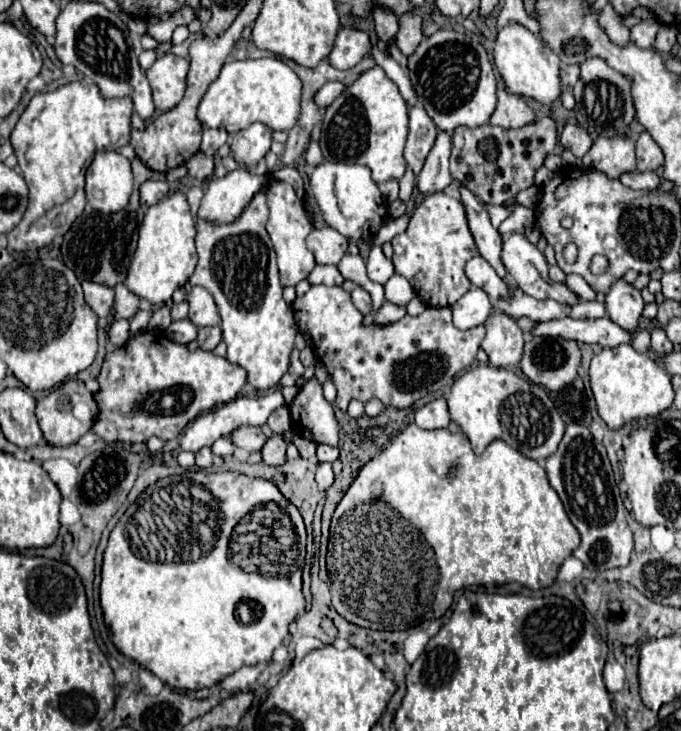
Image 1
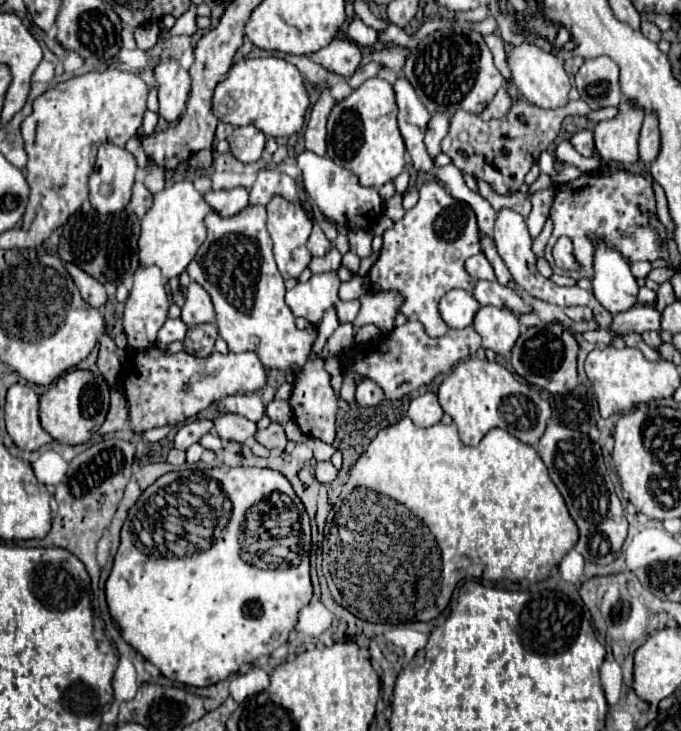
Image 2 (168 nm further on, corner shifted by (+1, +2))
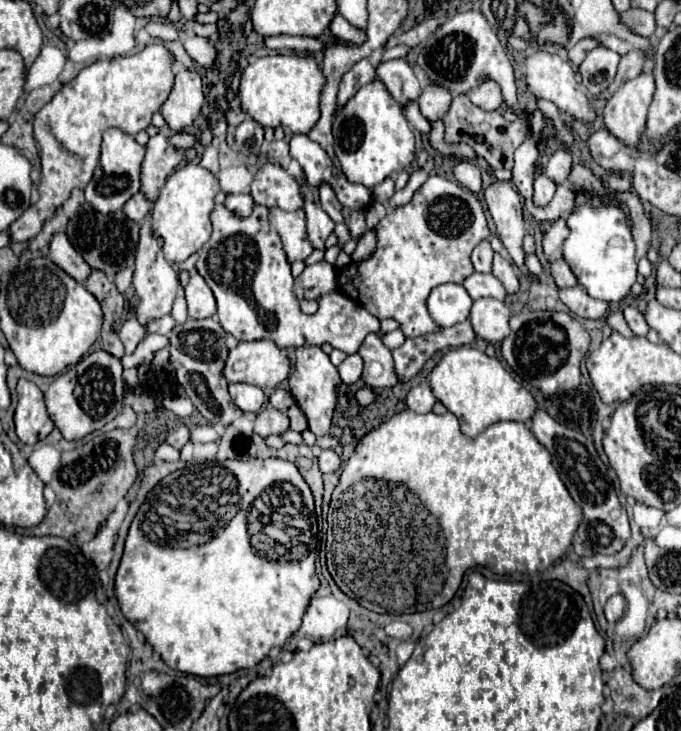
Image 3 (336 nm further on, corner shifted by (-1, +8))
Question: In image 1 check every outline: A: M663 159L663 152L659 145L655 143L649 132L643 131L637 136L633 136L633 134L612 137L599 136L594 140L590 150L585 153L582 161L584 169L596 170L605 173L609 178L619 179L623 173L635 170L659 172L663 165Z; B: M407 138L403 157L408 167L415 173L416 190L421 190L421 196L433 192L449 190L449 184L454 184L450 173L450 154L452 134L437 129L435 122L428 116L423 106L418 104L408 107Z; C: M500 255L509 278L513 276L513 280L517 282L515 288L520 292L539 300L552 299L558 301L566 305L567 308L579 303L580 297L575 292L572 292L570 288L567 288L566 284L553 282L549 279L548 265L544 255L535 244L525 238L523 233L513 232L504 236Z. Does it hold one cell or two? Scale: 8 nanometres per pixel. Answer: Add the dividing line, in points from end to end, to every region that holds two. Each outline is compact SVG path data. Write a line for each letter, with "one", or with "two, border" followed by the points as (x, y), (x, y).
A: two, border (635, 136), (635, 153), (636, 169)
B: two, border (440, 131), (436, 134), (417, 177)
C: one

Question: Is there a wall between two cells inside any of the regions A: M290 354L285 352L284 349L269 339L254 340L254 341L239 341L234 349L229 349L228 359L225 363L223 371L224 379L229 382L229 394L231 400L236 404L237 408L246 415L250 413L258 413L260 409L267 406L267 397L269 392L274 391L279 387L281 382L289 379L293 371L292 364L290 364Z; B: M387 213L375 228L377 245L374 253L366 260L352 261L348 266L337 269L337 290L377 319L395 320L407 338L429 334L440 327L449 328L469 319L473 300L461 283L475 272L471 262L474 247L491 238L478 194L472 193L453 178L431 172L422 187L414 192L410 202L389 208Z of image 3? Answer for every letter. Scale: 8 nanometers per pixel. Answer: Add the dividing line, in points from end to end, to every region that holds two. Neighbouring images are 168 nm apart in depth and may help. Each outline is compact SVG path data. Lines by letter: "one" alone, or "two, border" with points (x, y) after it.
A: two, border (229, 384), (244, 381), (259, 386), (266, 393)
B: two, border (460, 284), (452, 282), (440, 283), (427, 295), (425, 300), (427, 313), (441, 326)

